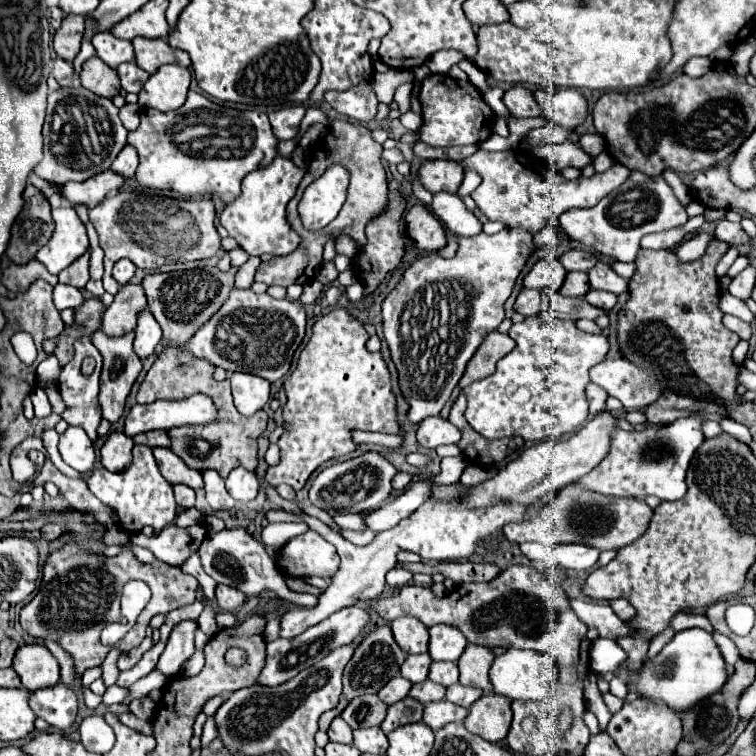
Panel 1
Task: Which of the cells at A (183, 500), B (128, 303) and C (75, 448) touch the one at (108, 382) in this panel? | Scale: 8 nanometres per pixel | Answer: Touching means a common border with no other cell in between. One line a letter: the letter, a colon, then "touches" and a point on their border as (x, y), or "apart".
A: apart
B: touches (115, 336)
C: apart

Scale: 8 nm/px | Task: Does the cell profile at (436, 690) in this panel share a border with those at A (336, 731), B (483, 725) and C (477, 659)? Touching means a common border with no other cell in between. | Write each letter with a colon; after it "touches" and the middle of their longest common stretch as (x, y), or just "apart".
A: apart
B: apart
C: apart

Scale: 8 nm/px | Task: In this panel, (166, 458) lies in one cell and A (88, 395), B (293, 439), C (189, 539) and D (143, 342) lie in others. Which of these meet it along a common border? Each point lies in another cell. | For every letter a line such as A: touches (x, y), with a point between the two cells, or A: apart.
A: apart
B: apart
C: apart
D: apart

